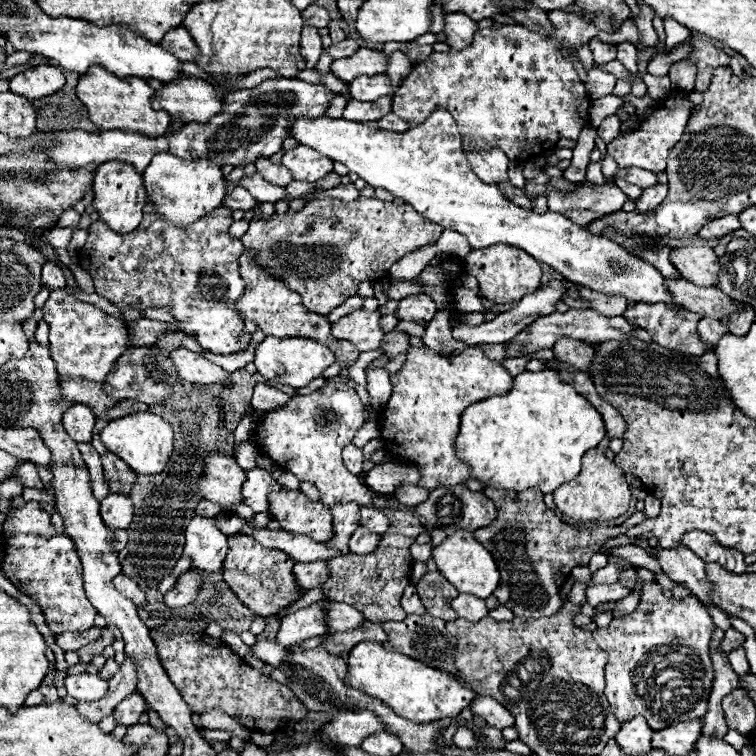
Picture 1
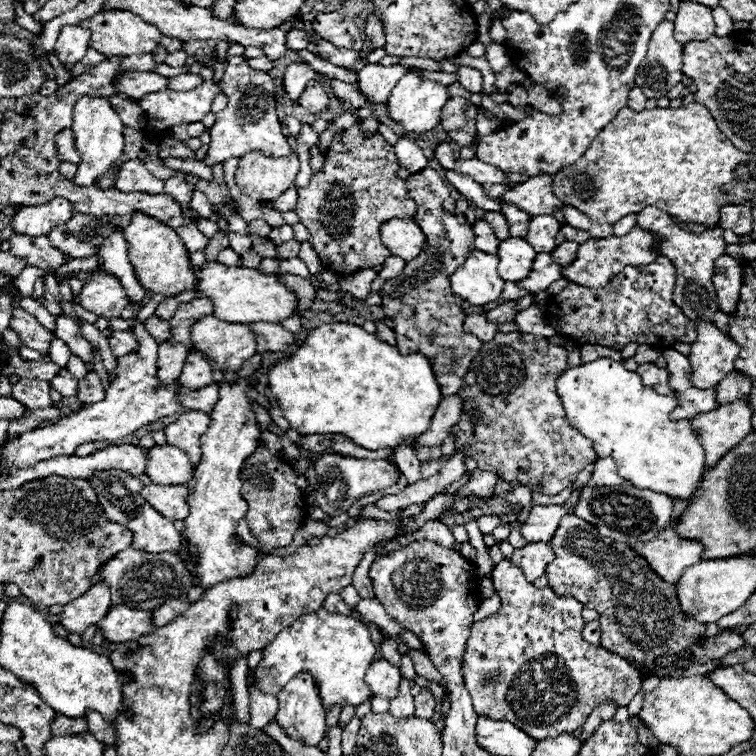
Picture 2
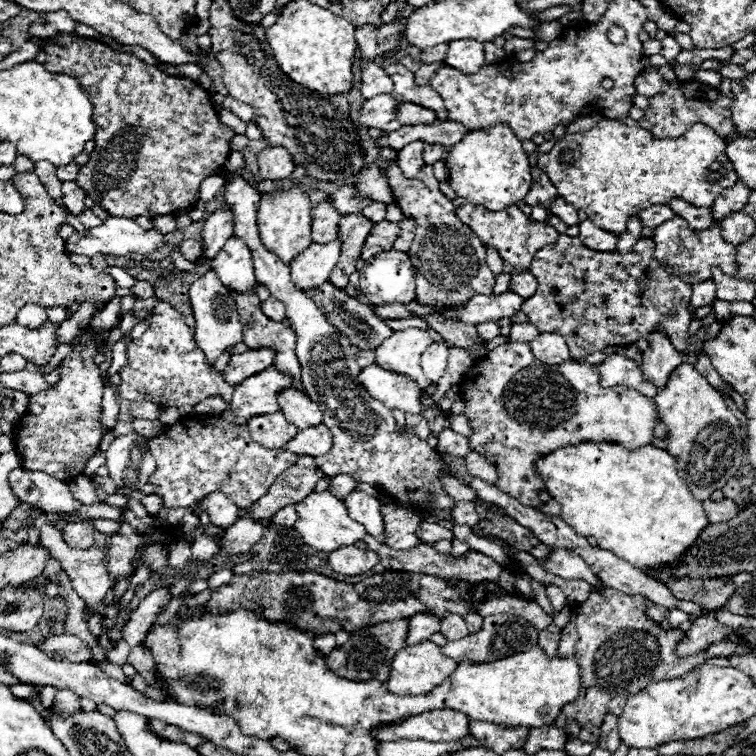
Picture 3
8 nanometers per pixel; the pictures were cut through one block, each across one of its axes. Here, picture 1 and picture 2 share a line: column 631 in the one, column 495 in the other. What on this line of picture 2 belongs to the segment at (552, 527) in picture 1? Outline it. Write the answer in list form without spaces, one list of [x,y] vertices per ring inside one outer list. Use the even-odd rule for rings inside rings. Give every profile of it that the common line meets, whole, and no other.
[[[482,516],[478,518],[478,528],[482,534],[492,534],[492,530],[500,526],[500,518],[498,516]]]

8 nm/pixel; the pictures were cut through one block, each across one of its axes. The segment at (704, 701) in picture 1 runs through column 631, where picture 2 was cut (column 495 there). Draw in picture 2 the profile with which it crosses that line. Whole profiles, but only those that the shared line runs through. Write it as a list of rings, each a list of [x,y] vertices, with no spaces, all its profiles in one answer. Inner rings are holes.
[[[502,560],[494,566],[492,582],[496,594],[502,598],[502,608],[472,624],[472,634],[466,642],[462,660],[464,684],[478,716],[512,722],[516,728],[530,732],[536,740],[548,740],[580,728],[602,700],[612,698],[618,704],[628,706],[628,702],[642,690],[642,674],[636,672],[634,666],[584,640],[582,628],[586,620],[582,618],[582,604],[578,600],[560,598],[550,588],[536,588],[510,560]]]

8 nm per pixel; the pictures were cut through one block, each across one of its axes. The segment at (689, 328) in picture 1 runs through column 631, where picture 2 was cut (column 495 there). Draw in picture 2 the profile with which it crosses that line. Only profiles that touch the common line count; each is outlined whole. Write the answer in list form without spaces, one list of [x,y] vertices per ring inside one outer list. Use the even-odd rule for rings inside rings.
[[[504,302],[504,304],[498,304],[496,308],[488,310],[486,312],[486,318],[490,322],[496,322],[496,324],[508,324],[512,322],[516,316],[516,310],[514,310],[514,304],[512,302]]]

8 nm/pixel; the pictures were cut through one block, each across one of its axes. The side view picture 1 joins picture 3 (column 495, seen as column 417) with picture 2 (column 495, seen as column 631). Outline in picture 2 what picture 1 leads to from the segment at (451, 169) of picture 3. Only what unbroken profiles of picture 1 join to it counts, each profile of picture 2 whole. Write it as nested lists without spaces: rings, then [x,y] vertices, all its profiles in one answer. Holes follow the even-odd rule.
[[[474,250],[470,258],[452,274],[452,290],[470,304],[484,306],[496,302],[504,280],[498,276],[498,256]]]

